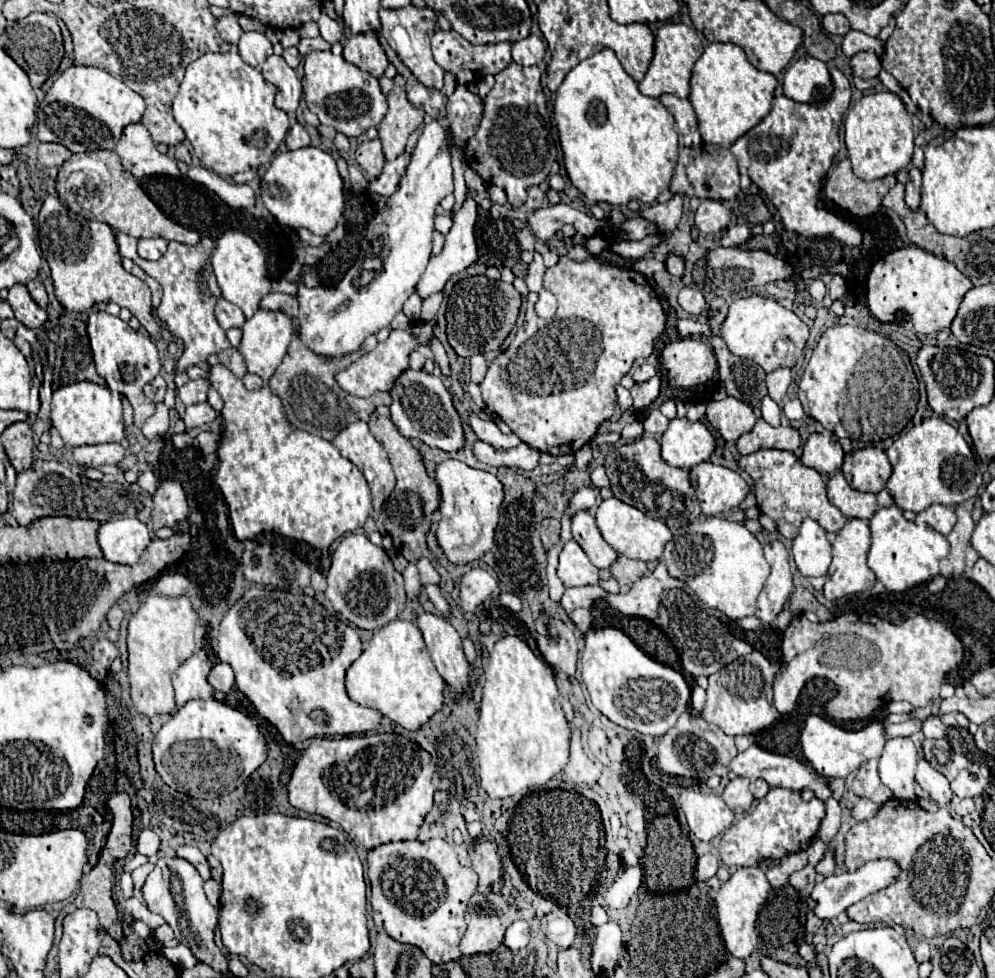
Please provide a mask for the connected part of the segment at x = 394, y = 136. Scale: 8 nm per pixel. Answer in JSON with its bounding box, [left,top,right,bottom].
[377,76,425,160]

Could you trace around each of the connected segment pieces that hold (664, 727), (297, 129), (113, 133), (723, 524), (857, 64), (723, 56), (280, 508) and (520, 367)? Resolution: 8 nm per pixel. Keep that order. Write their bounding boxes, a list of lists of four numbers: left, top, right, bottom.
[[581,628,691,738],[285,124,311,150],[39,66,145,152],[663,516,769,620],[849,52,881,80],[689,44,775,148],[209,364,371,548],[481,228,667,456]]

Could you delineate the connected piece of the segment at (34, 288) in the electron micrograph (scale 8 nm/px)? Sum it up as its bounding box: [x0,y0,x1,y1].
[27,280,49,308]

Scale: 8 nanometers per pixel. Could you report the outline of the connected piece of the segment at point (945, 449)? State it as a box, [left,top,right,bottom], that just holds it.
[885,416,979,512]

